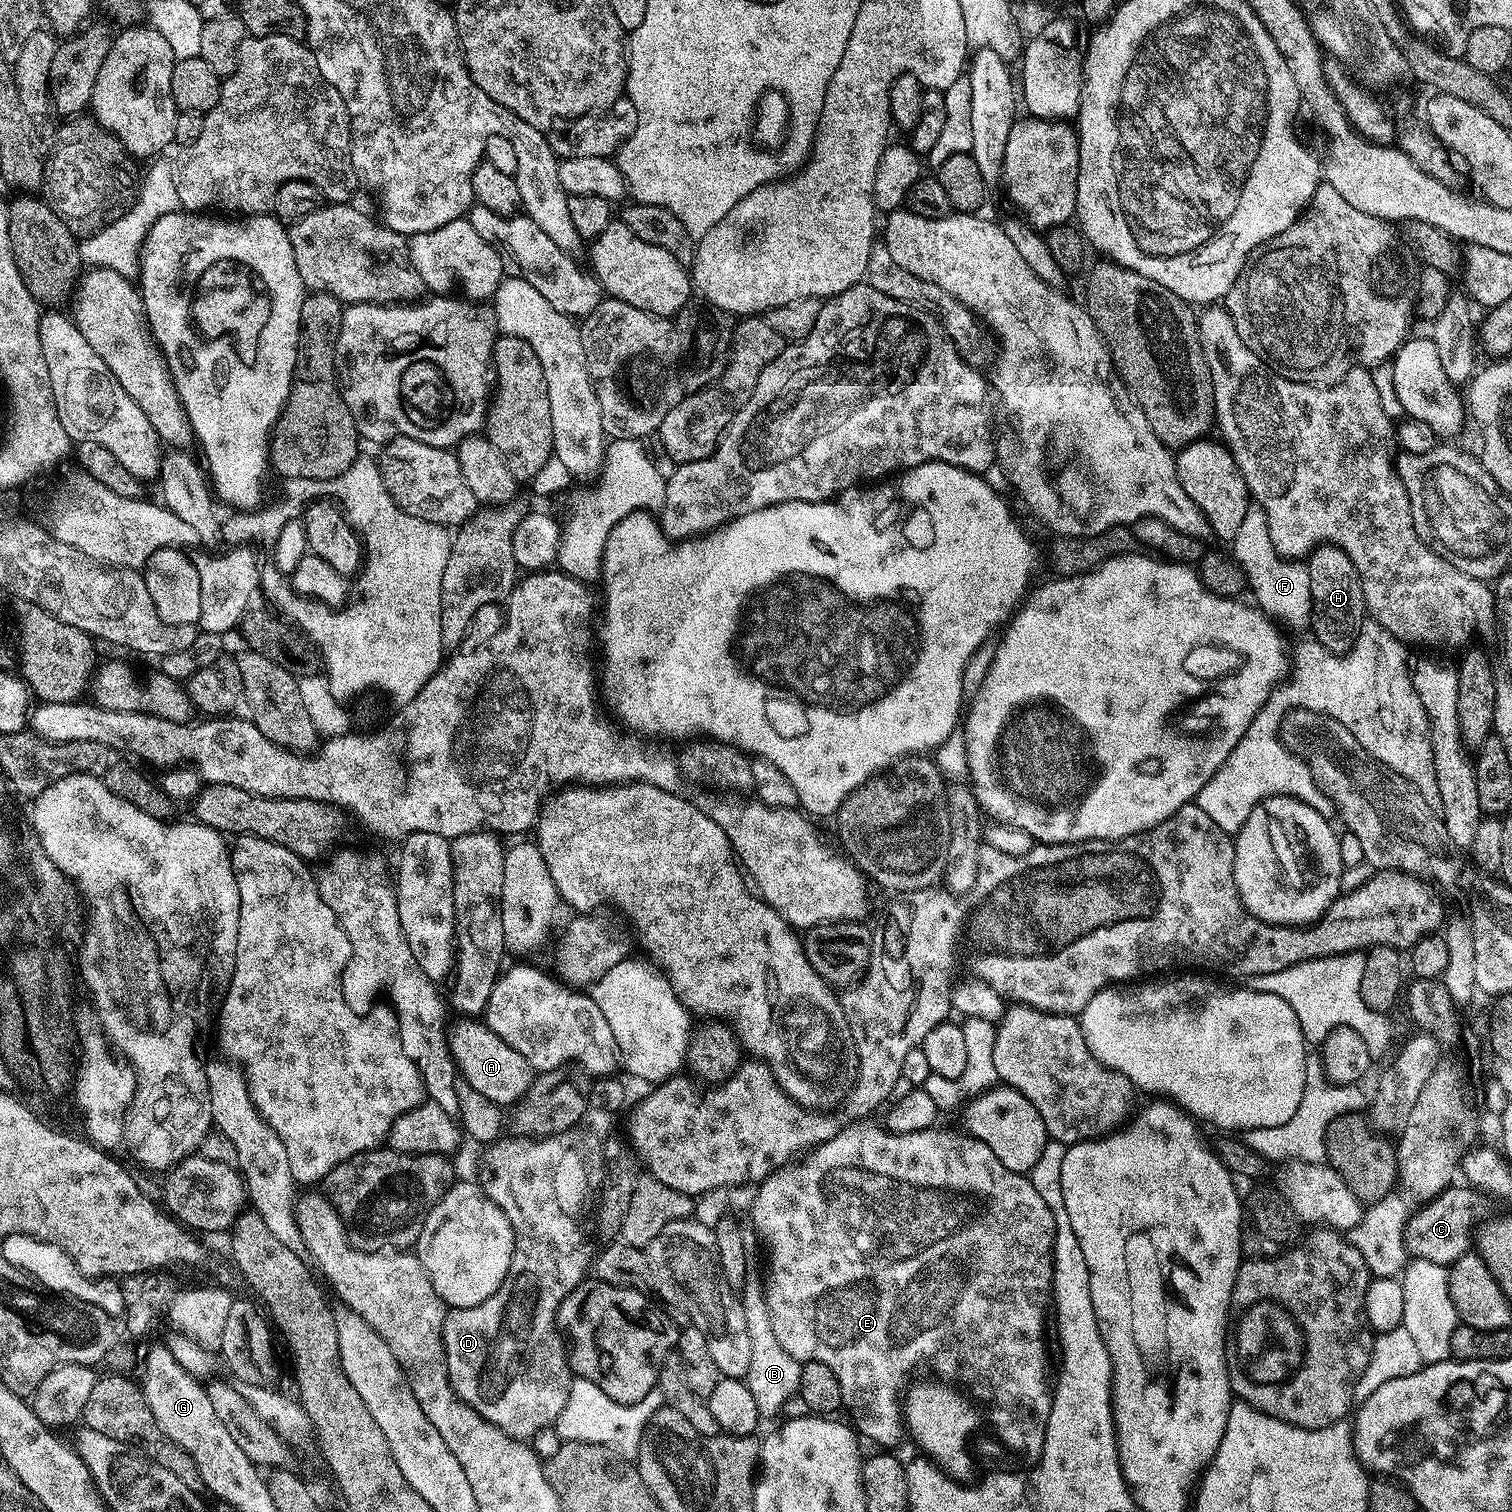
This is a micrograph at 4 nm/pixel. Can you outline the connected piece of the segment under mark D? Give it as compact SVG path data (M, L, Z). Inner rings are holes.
M512 1134L509 1140L501 1138L483 1149L484 1157L480 1160L478 1183L488 1200L497 1204L504 1211L512 1227L514 1250L512 1251L510 1270L506 1270L506 1278L502 1282L502 1286L498 1286L498 1290L494 1290L494 1294L490 1294L490 1298L486 1298L486 1302L478 1302L478 1306L470 1306L469 1308L453 1308L445 1311L444 1325L440 1330L441 1340L444 1343L444 1361L448 1367L448 1385L451 1386L455 1399L466 1407L474 1409L487 1424L492 1424L498 1431L511 1436L517 1442L527 1441L529 1439L527 1436L533 1435L532 1437L535 1437L540 1434L535 1434L535 1432L540 1432L543 1428L551 1429L555 1425L556 1419L562 1414L562 1406L566 1406L566 1398L570 1394L574 1373L568 1367L568 1352L565 1341L562 1339L562 1333L556 1323L556 1315L564 1299L577 1286L584 1283L594 1264L588 1259L588 1252L572 1252L572 1200L568 1200L568 1196L572 1196L572 1192L568 1192L568 1188L564 1188L564 1156L560 1156L560 1152L556 1152L556 1148L560 1148L560 1140L550 1140L547 1136L540 1138L544 1144L528 1144L531 1136ZM540 1148L548 1148L548 1156L544 1156L544 1152L540 1152Z

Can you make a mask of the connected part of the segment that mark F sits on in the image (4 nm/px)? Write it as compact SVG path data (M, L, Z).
M1249 506L1246 518L1238 534L1230 542L1231 555L1238 561L1248 579L1250 592L1256 595L1255 603L1260 611L1286 624L1300 628L1312 618L1312 599L1310 598L1310 574L1303 559L1280 556L1270 540L1268 516L1259 506Z

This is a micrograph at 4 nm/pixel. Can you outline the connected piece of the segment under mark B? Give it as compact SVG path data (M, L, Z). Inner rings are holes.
M756 1270L748 1273L743 1279L740 1297L752 1348L750 1368L744 1381L750 1394L753 1395L754 1402L757 1403L761 1419L779 1417L789 1399L799 1393L801 1361L790 1357L790 1354L779 1345L778 1338L774 1335L773 1323L770 1321L766 1284L761 1273L759 1275Z

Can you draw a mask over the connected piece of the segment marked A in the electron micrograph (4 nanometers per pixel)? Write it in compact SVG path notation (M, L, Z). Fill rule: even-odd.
M469 1019L462 1028L453 1033L451 1039L452 1059L456 1062L459 1075L474 1090L479 1090L490 1102L501 1106L516 1106L527 1095L534 1079L534 1070L514 1046L506 1046L502 1038L488 1029L479 1019Z

